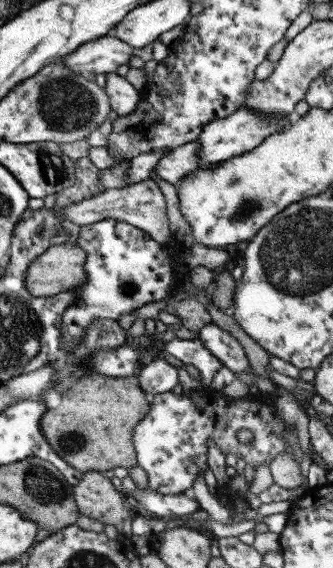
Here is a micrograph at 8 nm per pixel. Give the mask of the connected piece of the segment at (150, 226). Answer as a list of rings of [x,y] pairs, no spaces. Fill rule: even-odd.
[[[151,178],[123,188],[108,188],[90,199],[61,207],[61,209],[57,209],[57,212],[64,216],[68,222],[76,225],[84,226],[112,218],[121,222],[128,222],[130,225],[145,231],[152,239],[160,243],[166,243],[168,238],[172,238],[172,233],[168,228],[169,222],[168,216],[166,216],[164,195],[158,184]]]

